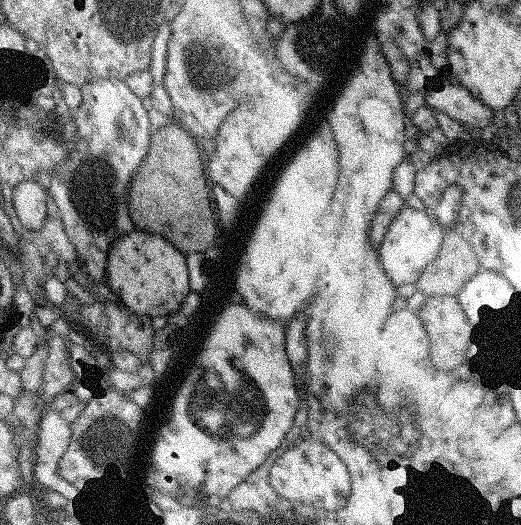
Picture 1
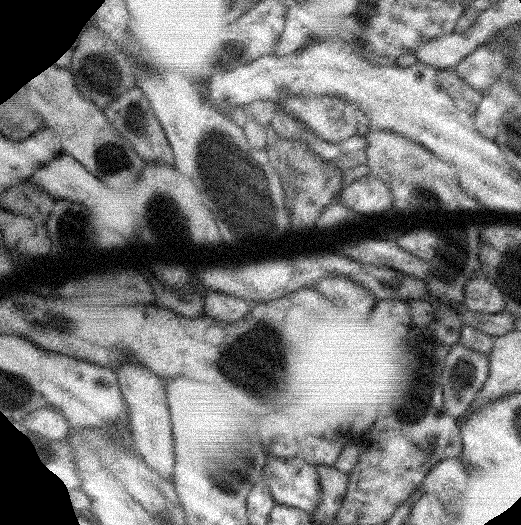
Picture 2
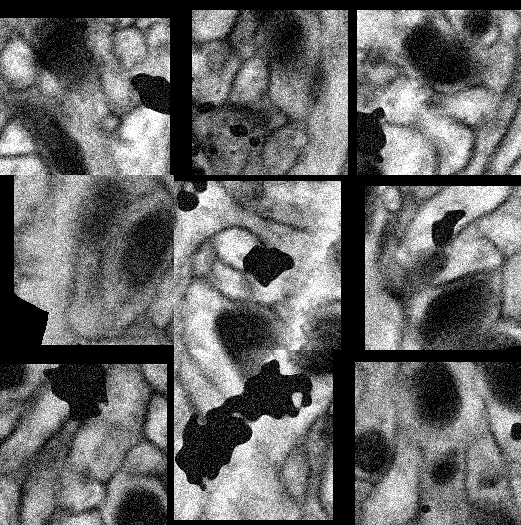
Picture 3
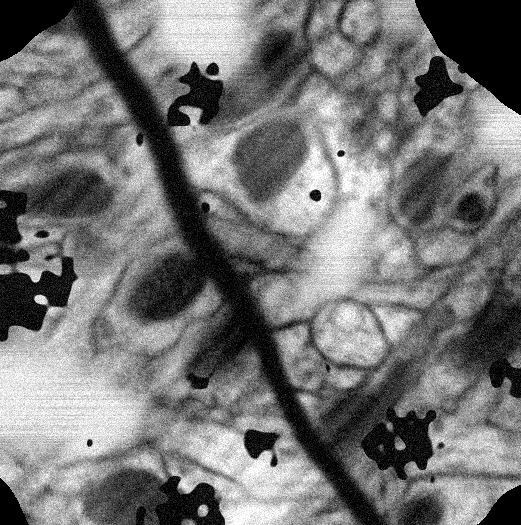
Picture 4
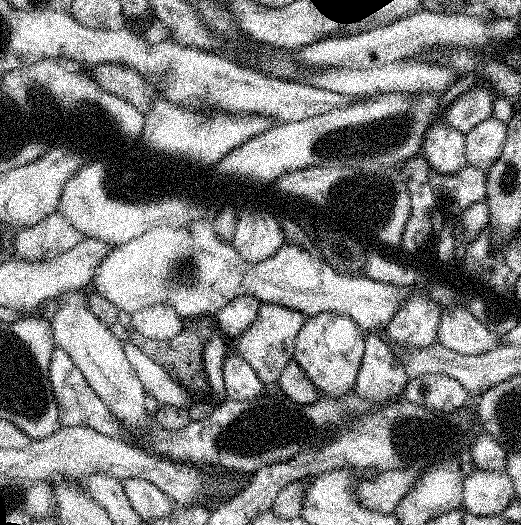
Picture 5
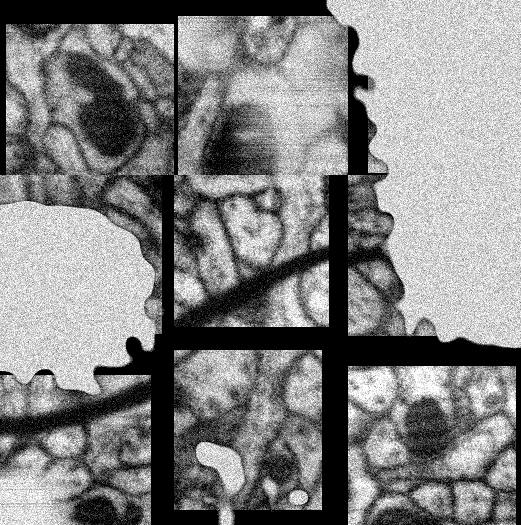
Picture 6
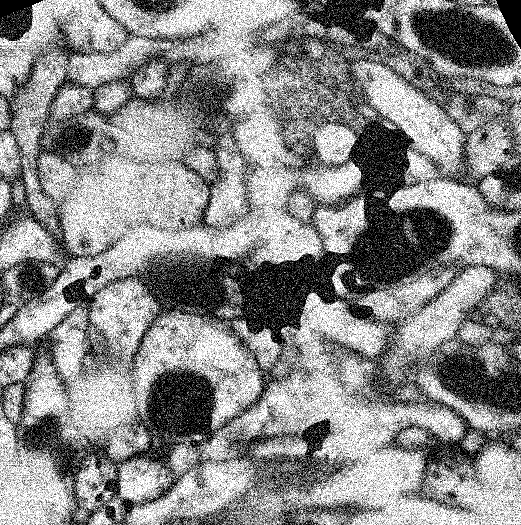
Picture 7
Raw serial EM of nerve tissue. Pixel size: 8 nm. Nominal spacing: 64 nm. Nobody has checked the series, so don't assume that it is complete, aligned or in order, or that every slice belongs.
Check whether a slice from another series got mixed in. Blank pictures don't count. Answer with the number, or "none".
1

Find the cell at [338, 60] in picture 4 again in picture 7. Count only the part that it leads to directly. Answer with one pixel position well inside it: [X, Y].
[140, 479]

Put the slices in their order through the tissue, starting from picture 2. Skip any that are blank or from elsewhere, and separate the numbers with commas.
2, 3, 4, 5, 6, 7

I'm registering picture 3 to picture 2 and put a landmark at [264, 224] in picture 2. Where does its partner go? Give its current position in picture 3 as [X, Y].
[142, 497]

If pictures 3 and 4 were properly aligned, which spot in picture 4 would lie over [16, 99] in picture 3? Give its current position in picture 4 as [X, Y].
[434, 306]

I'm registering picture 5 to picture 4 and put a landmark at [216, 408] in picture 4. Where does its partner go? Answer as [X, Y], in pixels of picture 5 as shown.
[127, 332]

